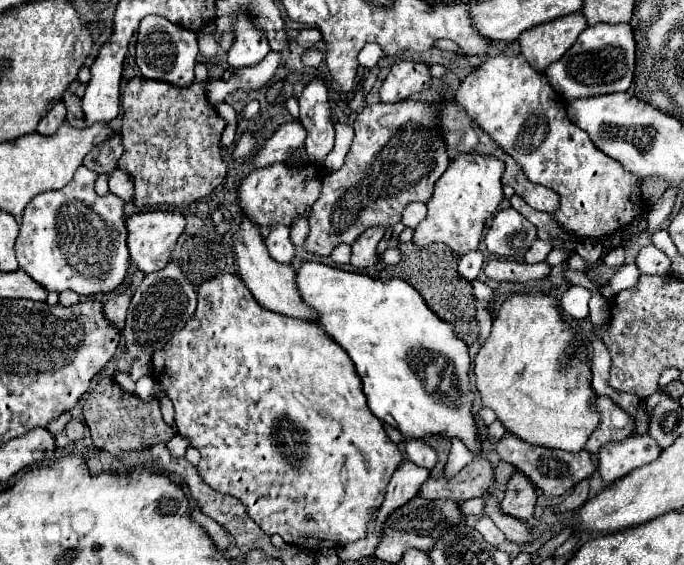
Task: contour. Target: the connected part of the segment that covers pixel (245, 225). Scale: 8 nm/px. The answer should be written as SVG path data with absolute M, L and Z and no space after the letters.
M248 217L242 219L240 229L234 235L234 249L236 249L236 257L238 257L240 277L246 283L246 287L252 291L252 295L256 297L256 301L262 303L262 307L266 307L270 311L276 311L276 313L282 313L282 315L290 315L290 317L314 319L314 313L310 313L310 309L306 309L306 305L302 305L302 299L298 297L298 285L294 281L294 277L296 277L294 267L292 265L278 263L278 261L274 261L266 253L264 237L250 223Z

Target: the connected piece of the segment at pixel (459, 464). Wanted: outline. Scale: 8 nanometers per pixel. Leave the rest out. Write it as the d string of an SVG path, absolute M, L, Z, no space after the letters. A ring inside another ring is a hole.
M454 439L452 441L452 449L448 455L448 461L444 465L444 475L446 477L454 477L464 465L468 465L474 459L474 455L466 449L466 445L462 445L462 441Z

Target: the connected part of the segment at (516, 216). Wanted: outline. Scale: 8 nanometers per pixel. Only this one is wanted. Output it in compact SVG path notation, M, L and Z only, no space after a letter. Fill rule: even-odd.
M516 209L496 213L486 237L486 251L502 259L522 259L536 239L536 227Z

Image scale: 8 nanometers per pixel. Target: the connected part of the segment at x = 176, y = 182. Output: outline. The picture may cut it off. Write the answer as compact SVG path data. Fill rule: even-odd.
M132 77L122 93L124 155L118 169L130 173L136 183L134 205L172 205L188 207L210 195L226 177L220 155L220 137L226 121L204 97L204 83L174 87L162 81Z

